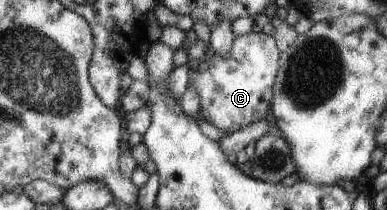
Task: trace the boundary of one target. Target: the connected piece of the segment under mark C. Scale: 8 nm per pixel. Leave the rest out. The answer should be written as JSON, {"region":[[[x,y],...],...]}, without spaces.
{"region":[[[258,32],[233,36],[230,49],[225,54],[214,53],[201,61],[196,69],[187,71],[187,87],[193,88],[199,99],[199,109],[196,112],[198,117],[201,116],[210,125],[228,134],[268,118],[272,108],[271,89],[276,79],[278,60],[278,49],[272,36]]]}

